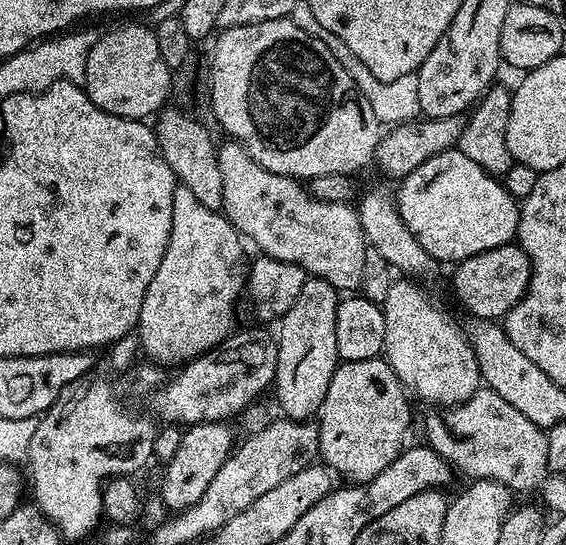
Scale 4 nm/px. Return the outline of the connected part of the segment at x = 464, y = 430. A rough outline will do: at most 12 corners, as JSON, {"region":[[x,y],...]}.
{"region":[[499,393],[432,410],[426,442],[471,479],[529,491],[548,434]]}

